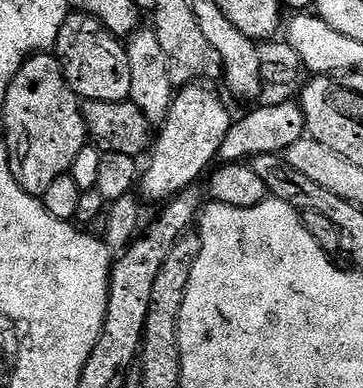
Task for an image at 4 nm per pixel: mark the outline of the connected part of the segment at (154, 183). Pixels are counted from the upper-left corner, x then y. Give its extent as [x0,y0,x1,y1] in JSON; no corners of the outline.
[139,84,233,203]

